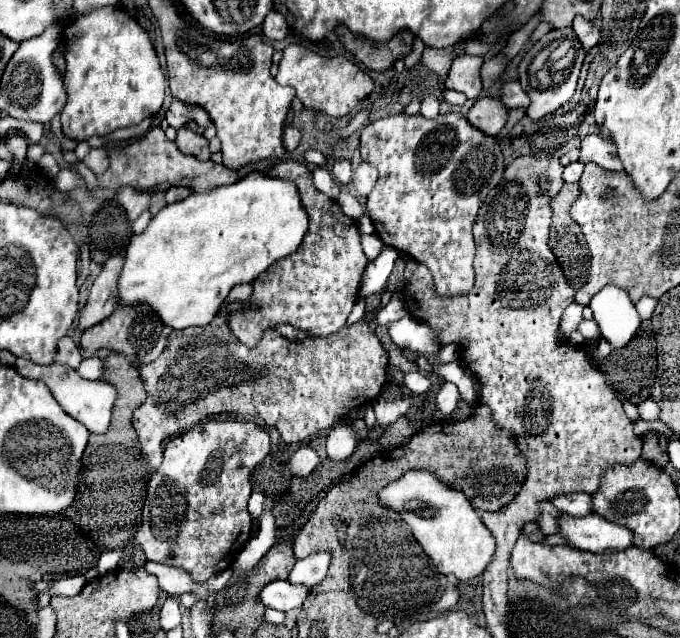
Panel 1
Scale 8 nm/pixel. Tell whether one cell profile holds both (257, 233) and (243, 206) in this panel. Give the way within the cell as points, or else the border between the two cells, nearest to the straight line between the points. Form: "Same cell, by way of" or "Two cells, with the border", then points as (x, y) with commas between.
Same cell, by way of (245, 220)

